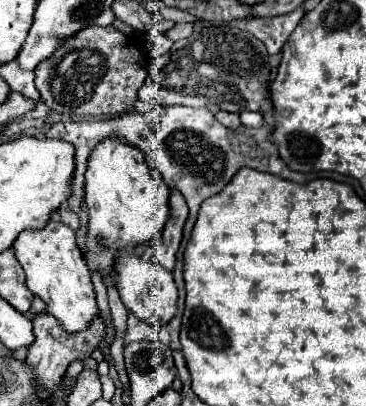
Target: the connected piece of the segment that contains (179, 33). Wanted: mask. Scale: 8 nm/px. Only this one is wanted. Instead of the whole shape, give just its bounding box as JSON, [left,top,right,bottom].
[167,23,193,41]

